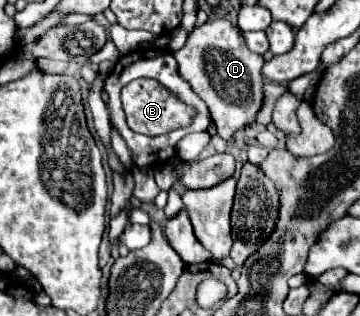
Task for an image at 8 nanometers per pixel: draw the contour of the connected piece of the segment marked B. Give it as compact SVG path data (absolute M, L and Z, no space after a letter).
M137 79L125 85L125 89L121 91L121 101L123 101L129 129L133 129L135 133L143 133L143 135L161 135L161 133L167 133L179 127L187 127L193 115L197 115L193 107L185 107L185 103L177 99L177 95L169 93L169 89L159 85L155 79Z

